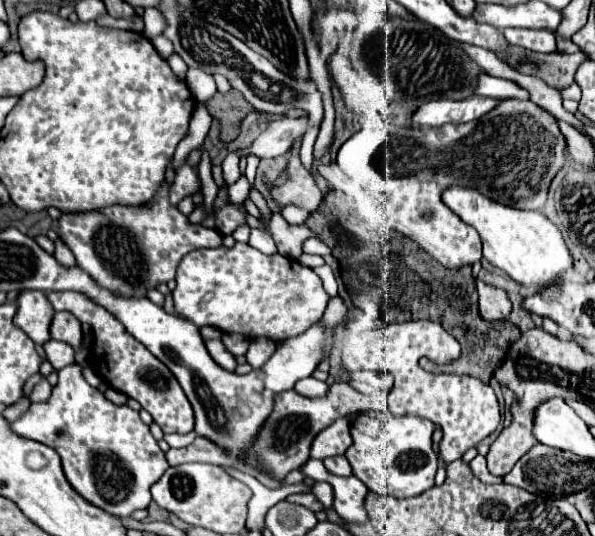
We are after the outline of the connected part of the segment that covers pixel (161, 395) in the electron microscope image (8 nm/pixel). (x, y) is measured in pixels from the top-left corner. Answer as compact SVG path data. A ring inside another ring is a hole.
M46 291L46 295L56 311L70 311L78 317L78 321L92 325L94 343L88 361L90 367L102 377L102 381L106 381L116 391L136 399L164 433L188 433L194 429L194 413L180 383L172 377L172 373L160 359L156 359L142 343L138 343L126 331L126 327L122 327L122 323L114 319L114 315L110 315L110 311L104 311L104 307L98 307L98 303L86 299L86 295L82 293Z

